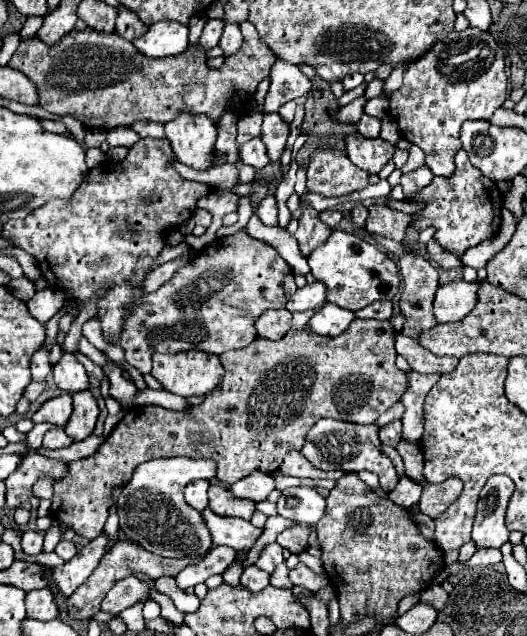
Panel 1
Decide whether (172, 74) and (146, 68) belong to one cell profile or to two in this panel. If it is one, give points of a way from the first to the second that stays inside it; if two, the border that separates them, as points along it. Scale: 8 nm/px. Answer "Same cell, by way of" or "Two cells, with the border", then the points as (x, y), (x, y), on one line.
Same cell, by way of (162, 67)

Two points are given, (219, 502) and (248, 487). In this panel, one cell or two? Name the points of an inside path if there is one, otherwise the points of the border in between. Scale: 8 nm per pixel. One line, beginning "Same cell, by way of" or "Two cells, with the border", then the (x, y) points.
Two cells, with the border (230, 488), (230, 491), (233, 493), (233, 496), (239, 497), (240, 499), (256, 502)

